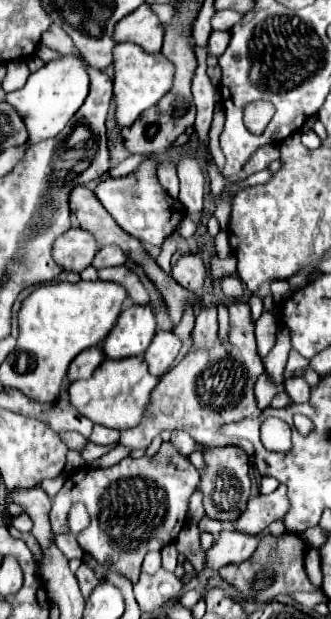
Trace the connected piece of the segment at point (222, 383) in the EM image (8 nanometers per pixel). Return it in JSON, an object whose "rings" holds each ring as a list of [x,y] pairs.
{"rings":[[[243,301],[229,303],[231,351],[225,351],[217,343],[211,351],[191,351],[183,357],[169,373],[161,377],[157,387],[151,391],[151,401],[143,413],[143,421],[133,429],[121,431],[119,443],[133,449],[145,449],[161,431],[187,431],[201,445],[227,445],[225,435],[219,429],[227,423],[237,423],[243,419],[259,417],[261,411],[255,403],[253,387],[257,377],[263,373],[261,357],[257,355],[253,323],[249,317],[249,307]]]}

